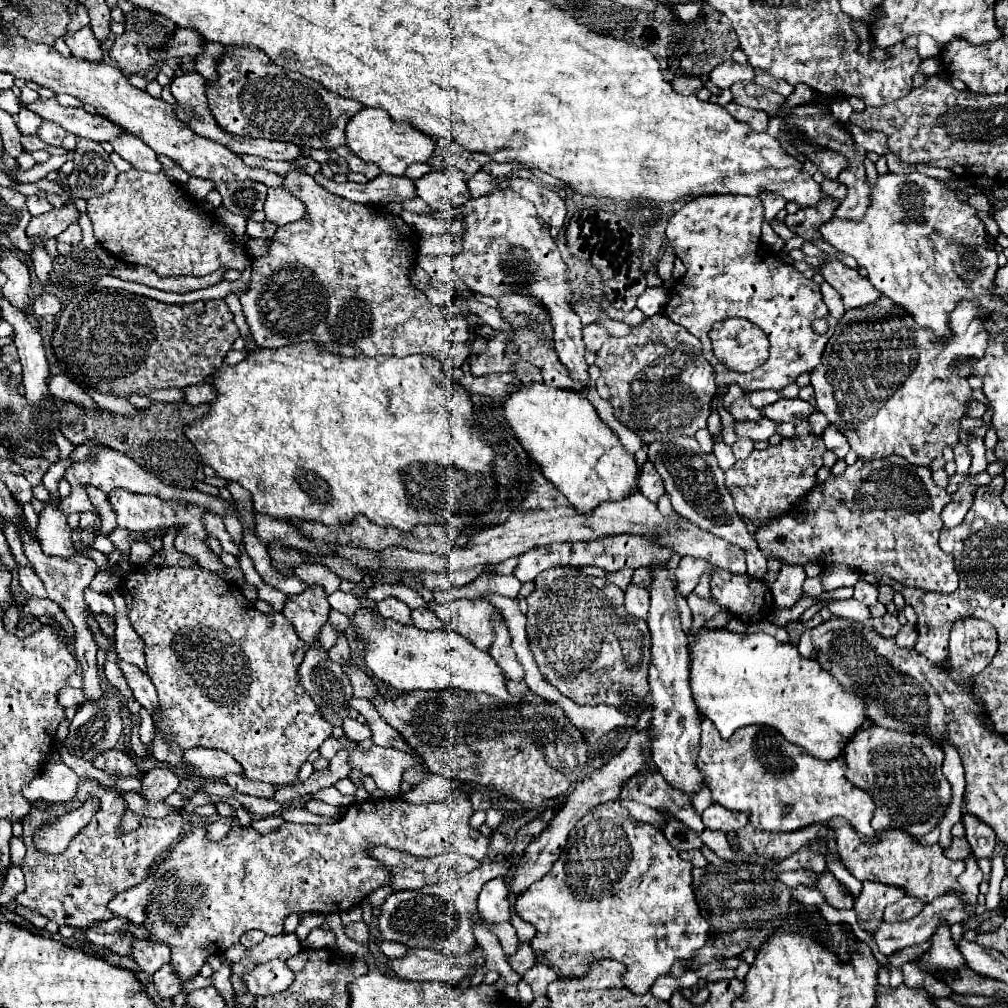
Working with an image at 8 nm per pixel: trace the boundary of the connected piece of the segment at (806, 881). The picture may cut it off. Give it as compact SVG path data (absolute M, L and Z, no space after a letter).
M789 871L789 873L769 873L771 877L777 877L781 883L795 887L795 885L807 885L807 887L815 887L815 873L813 871Z

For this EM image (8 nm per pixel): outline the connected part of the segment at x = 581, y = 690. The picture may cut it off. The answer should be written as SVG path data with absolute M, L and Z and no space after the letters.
M567 567L567 577L551 577L547 585L551 591L535 591L535 601L527 601L527 637L539 671L553 687L557 687L577 705L585 705L591 701L603 701L605 691L623 691L625 683L647 683L647 669L651 663L651 633L645 621L625 613L623 589L605 579L587 577L573 567Z

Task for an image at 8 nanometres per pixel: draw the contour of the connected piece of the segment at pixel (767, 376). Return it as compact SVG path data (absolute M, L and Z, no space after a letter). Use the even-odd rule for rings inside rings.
M709 195L709 197L699 197L699 199L685 203L669 219L669 225L667 225L669 245L673 247L675 255L687 267L687 273L675 281L675 285L671 289L671 299L669 299L663 315L667 315L673 323L677 323L681 327L687 327L687 331L701 341L703 355L713 365L715 377L717 377L717 395L713 395L713 401L711 401L713 411L717 411L717 407L719 407L721 391L725 387L729 387L731 383L739 385L747 395L757 389L779 391L785 385L793 383L797 379L797 375L801 375L805 371L813 371L817 367L817 363L821 361L823 349L825 349L827 341L831 339L835 325L837 325L837 319L829 317L829 311L823 303L819 285L813 279L807 279L803 273L799 273L793 265L783 263L777 255L771 255L763 249L763 243L759 239L761 223L763 223L761 199L743 197L743 195ZM729 317L745 317L751 323L755 323L759 329L765 331L765 335L769 337L769 343L771 343L771 355L763 363L763 367L757 367L755 371L745 373L745 375L737 375L737 373L725 371L721 367L721 363L715 359L715 355L711 351L709 331L711 331L713 323L719 323ZM821 317L827 317L827 321L829 321L827 333L815 333L811 329L811 323Z

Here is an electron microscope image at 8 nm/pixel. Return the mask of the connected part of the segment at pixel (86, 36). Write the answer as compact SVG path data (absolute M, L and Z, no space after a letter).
M83 27L81 31L67 33L65 43L71 49L73 57L77 57L77 59L89 59L89 61L95 61L95 63L99 63L103 59L101 45L95 39L91 27Z

